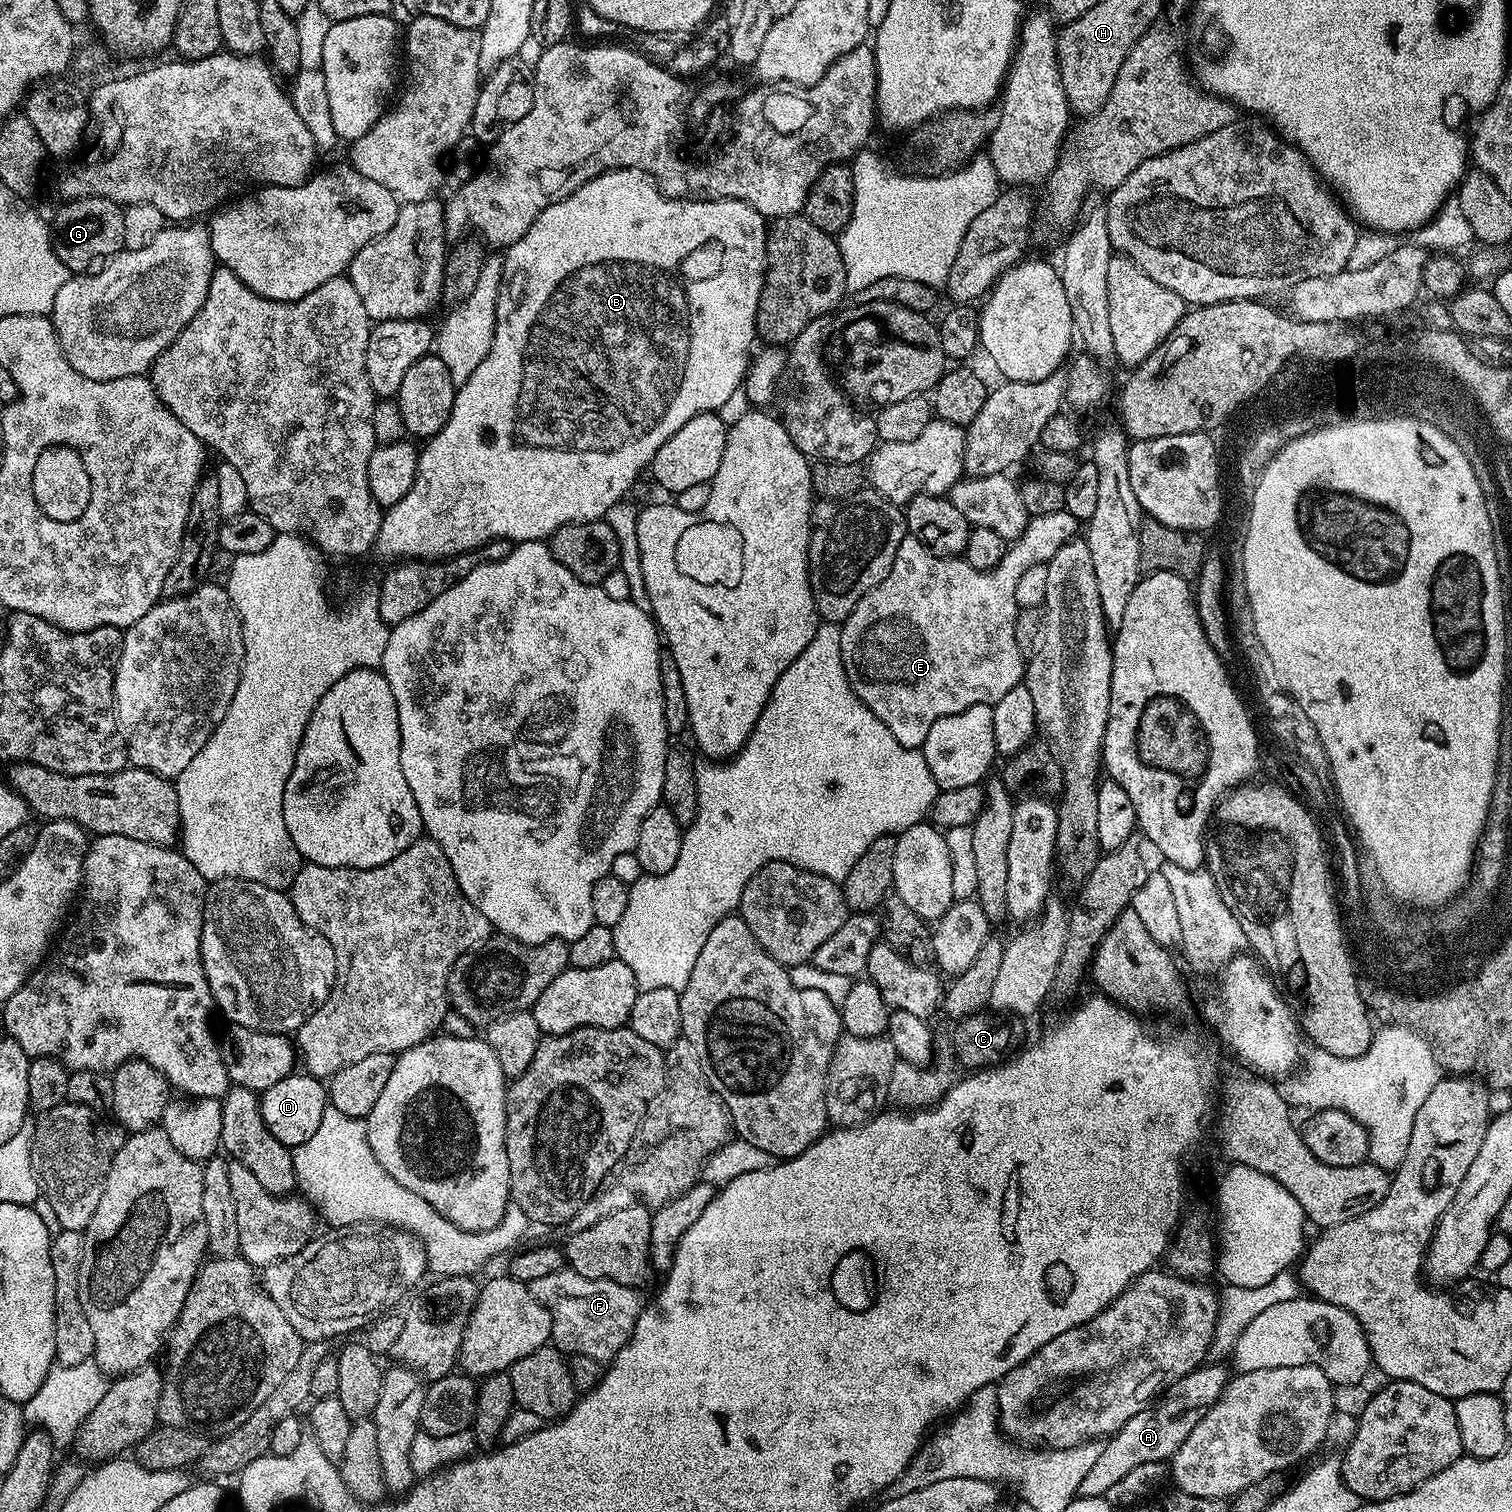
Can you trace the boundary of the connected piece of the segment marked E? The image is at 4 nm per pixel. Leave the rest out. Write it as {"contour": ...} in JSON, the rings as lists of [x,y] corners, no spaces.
{"contour":[[[1061,511],[1033,516],[1029,519],[1026,530],[1022,530],[1019,538],[1007,545],[1002,562],[998,562],[998,566],[994,566],[985,572],[974,570],[974,566],[970,566],[962,558],[936,556],[930,550],[926,550],[926,546],[922,546],[922,542],[918,542],[918,538],[905,534],[898,546],[898,554],[894,554],[890,574],[886,574],[886,578],[882,578],[882,582],[878,582],[878,586],[874,586],[862,597],[858,606],[854,606],[851,614],[842,621],[840,630],[840,649],[842,650],[842,662],[846,670],[848,685],[854,690],[854,694],[858,694],[858,698],[864,705],[887,726],[890,734],[894,734],[894,738],[898,738],[898,742],[902,746],[923,749],[926,734],[930,734],[930,726],[934,726],[934,722],[938,718],[958,714],[958,710],[966,710],[970,706],[996,704],[998,698],[1003,698],[1008,691],[1014,690],[1014,686],[1022,683],[1026,671],[1026,658],[1018,650],[1018,642],[1014,638],[1014,626],[1016,625],[1016,613],[1018,611],[1014,593],[1018,591],[1018,578],[1022,578],[1022,574],[1026,574],[1026,570],[1030,570],[1030,566],[1047,564],[1050,558],[1054,558],[1054,554],[1058,554],[1058,550],[1062,550],[1062,546],[1066,546],[1071,540],[1077,539],[1079,532],[1076,531],[1079,528],[1081,531],[1081,521],[1076,520],[1074,514],[1069,512]]]}

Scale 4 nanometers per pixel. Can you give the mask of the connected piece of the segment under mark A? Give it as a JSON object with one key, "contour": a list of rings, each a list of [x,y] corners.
{"contour":[[[1208,1362],[1196,1368],[1168,1385],[1156,1401],[1124,1423],[1119,1431],[1105,1441],[1102,1454],[1093,1465],[1093,1469],[1083,1478],[1078,1494],[1086,1497],[1105,1497],[1110,1487],[1117,1485],[1135,1466],[1171,1459],[1178,1446],[1190,1436],[1190,1432],[1201,1418],[1223,1394],[1224,1387],[1230,1379],[1230,1372],[1227,1372],[1224,1366],[1220,1362]]]}

